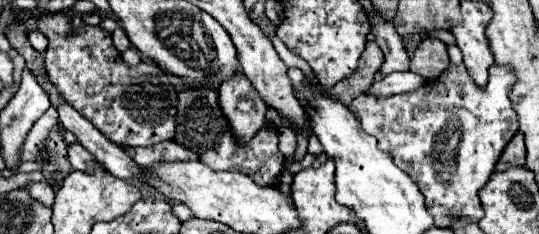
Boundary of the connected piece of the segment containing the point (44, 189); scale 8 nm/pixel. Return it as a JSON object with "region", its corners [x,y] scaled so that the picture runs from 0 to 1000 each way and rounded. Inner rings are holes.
{"region":[[[56,774],[48,799],[41,799],[59,850],[67,850],[67,859],[74,859],[78,876],[85,876],[85,885],[93,885],[96,868],[100,868],[100,808],[89,791],[89,782],[82,782],[82,774]]]}

